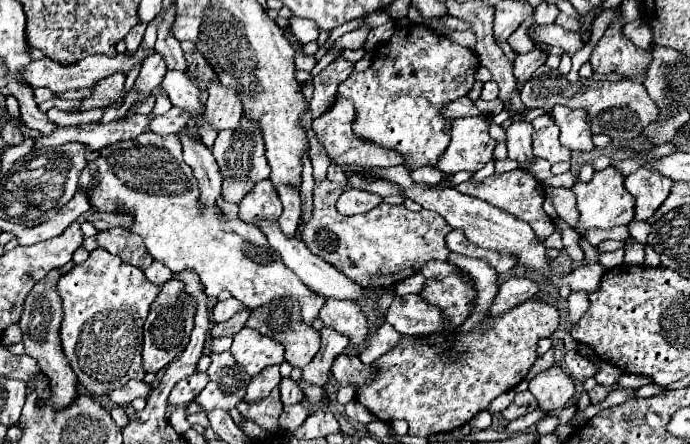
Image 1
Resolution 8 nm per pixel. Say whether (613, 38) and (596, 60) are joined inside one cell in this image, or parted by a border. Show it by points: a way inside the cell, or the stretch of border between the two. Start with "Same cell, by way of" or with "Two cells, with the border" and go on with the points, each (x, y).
Same cell, by way of (596, 59)

